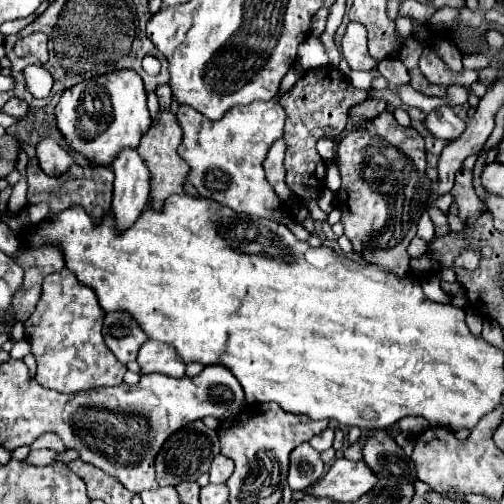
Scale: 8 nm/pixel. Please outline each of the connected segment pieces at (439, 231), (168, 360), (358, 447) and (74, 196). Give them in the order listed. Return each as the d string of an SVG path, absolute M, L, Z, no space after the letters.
M431 209L429 215L431 215L431 221L435 223L435 235L445 235L445 213L439 209L435 211Z
M147 341L137 355L137 363L141 367L141 375L163 373L169 377L183 377L185 365L177 359L169 345L161 345L159 341Z
M359 439L357 443L353 443L353 445L349 445L347 449L345 449L345 457L347 459L353 459L353 461L357 461L357 459L363 459L363 445L365 445L365 439Z
M35 159L29 161L27 165L27 179L29 179L29 193L27 199L31 205L37 203L49 203L53 213L59 213L75 203L83 205L87 209L87 213L91 213L93 217L101 217L111 209L111 197L113 197L113 171L109 167L81 167L81 165L73 165L69 167L67 173L63 173L61 177L49 177Z

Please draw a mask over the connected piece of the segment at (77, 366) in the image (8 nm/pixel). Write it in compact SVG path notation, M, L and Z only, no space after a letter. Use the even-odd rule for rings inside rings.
M69 269L45 277L37 309L25 321L25 337L37 359L35 379L41 381L43 387L61 393L79 393L123 383L123 363L115 359L101 337L103 317L105 313L93 289L81 285Z

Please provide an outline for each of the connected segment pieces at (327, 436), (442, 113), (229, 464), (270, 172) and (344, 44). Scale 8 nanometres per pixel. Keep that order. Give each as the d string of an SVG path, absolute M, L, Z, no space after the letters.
M325 429L325 431L321 431L319 435L315 435L315 437L311 439L311 445L313 445L317 451L329 449L329 447L333 445L333 429Z
M443 105L427 113L425 117L427 131L437 139L457 139L465 131L465 121L461 121L451 107Z
M217 455L211 463L211 469L209 469L209 475L211 475L211 483L225 483L233 473L233 461L225 455Z
M277 139L269 153L267 153L267 159L263 161L263 169L265 169L265 175L267 175L267 181L271 183L271 187L275 189L275 193L287 201L291 197L291 191L285 183L285 167L283 167L283 157L285 157L285 141L283 139Z
M349 23L341 41L341 53L347 59L351 69L371 71L377 67L377 61L371 59L367 51L367 33L361 23Z

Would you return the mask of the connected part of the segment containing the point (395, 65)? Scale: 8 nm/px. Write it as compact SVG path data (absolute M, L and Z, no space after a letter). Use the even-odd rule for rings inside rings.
M387 59L379 63L379 73L389 81L389 89L395 91L397 85L401 83L409 83L409 71L405 69L401 59Z

